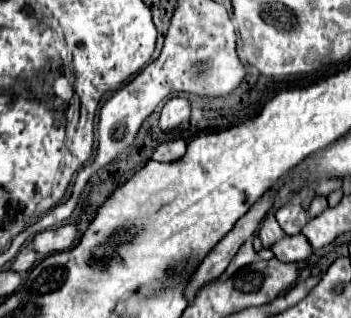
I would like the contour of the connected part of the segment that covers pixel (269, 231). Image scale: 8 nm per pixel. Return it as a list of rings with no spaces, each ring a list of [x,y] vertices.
[[[268,214],[268,218],[264,220],[264,224],[262,224],[262,228],[260,228],[258,236],[260,236],[260,240],[262,240],[262,246],[264,246],[264,248],[272,248],[272,244],[276,244],[278,240],[282,240],[286,234],[284,234],[284,232],[282,232],[282,228],[278,226],[278,222],[276,222],[274,214]]]

